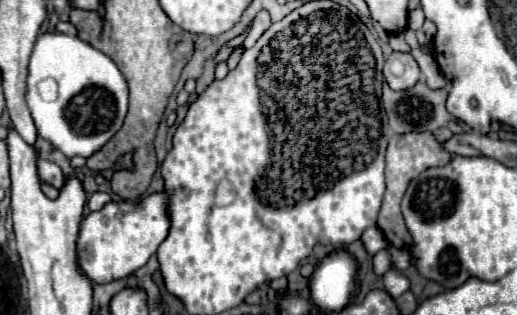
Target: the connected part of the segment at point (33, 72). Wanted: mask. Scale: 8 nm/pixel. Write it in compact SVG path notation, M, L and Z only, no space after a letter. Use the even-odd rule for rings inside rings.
M60 32L38 34L28 62L26 104L38 134L66 158L96 154L120 128L128 112L128 86L118 66L100 50Z

